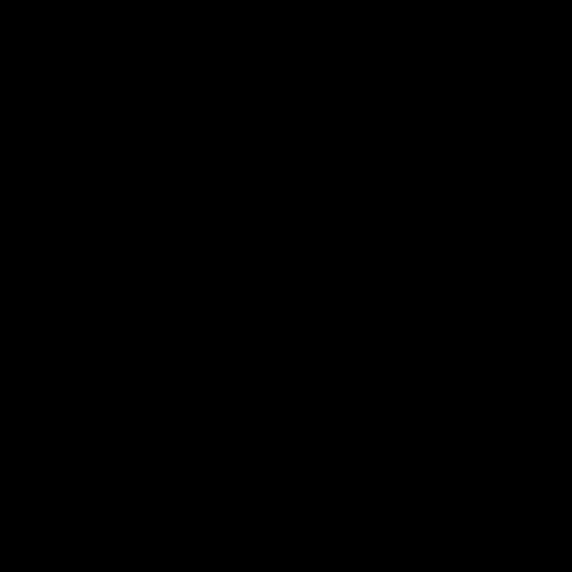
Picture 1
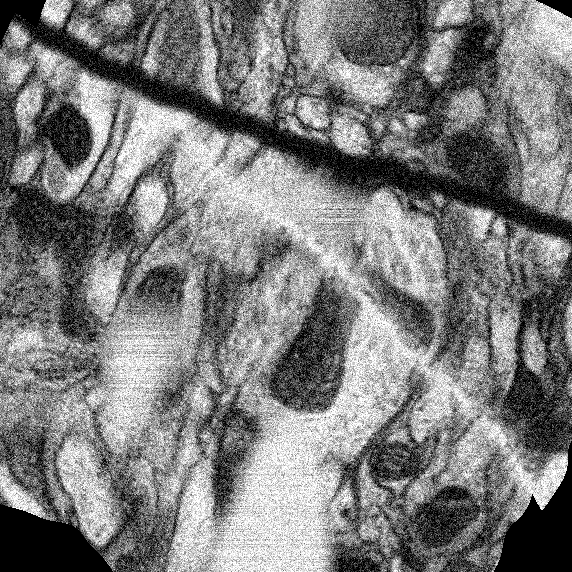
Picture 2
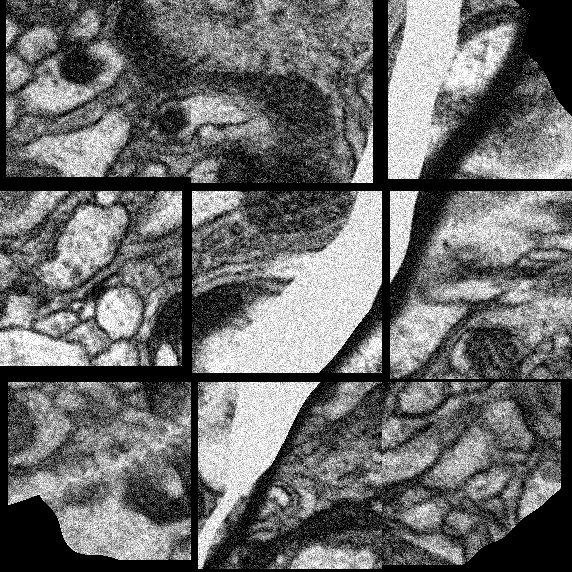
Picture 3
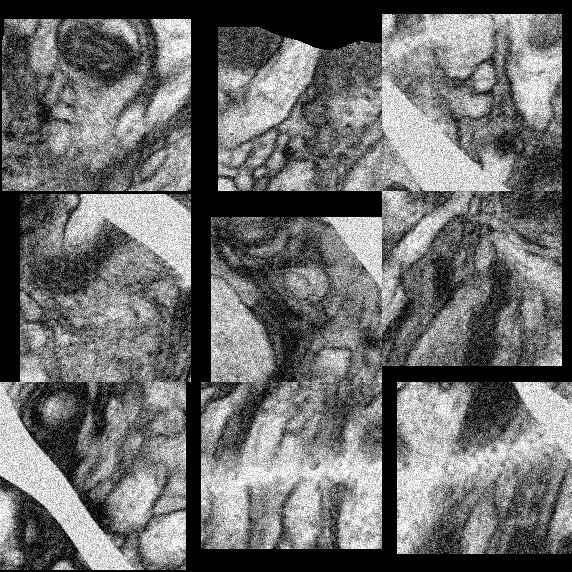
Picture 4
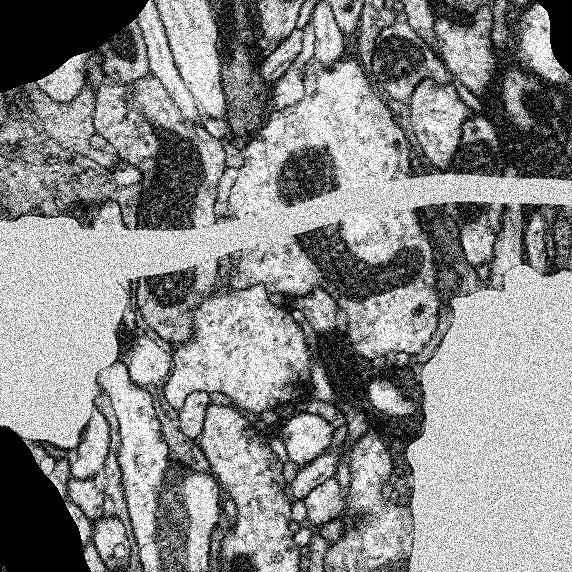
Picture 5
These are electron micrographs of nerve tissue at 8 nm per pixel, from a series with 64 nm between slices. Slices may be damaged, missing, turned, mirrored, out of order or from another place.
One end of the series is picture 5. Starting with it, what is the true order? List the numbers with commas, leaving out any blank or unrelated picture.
5, 2, 4, 3

